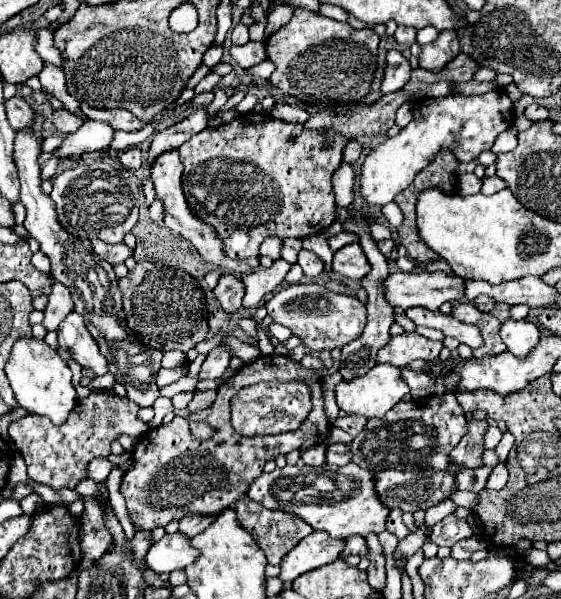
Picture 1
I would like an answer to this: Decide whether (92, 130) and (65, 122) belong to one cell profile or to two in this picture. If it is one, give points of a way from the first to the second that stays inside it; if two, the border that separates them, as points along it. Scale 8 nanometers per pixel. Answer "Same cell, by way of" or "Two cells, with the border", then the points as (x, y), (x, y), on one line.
Two cells, with the border (64, 137), (70, 135), (71, 133), (75, 133), (75, 131), (78, 131), (79, 127), (83, 125), (85, 119)

